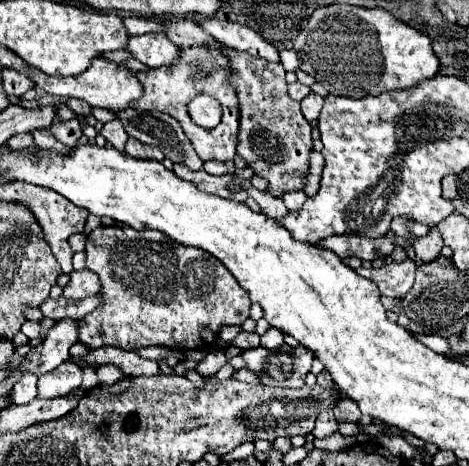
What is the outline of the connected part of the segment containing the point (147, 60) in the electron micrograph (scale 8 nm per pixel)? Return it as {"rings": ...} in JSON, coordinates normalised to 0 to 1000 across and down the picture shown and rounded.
{"rings":[[[350,71],[281,75],[273,84],[273,114],[316,144],[358,144],[380,122],[380,101]]]}

